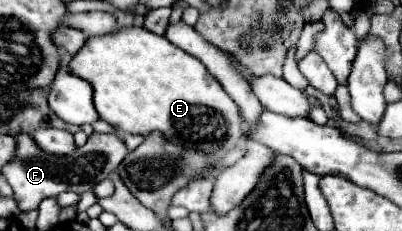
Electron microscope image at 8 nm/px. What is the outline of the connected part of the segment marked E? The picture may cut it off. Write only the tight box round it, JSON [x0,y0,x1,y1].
[71,28,243,154]

